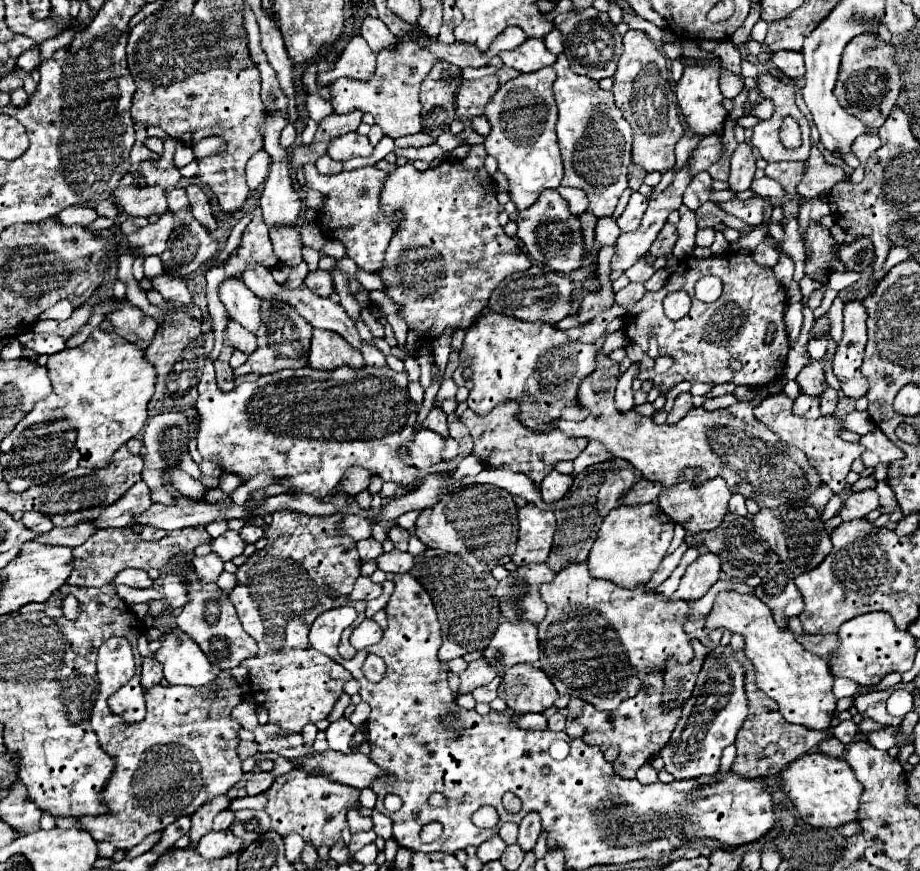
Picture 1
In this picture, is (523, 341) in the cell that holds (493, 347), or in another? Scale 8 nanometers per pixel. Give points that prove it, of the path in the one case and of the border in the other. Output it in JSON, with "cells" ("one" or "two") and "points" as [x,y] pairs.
{"cells":"one","points":[[509,343]]}

